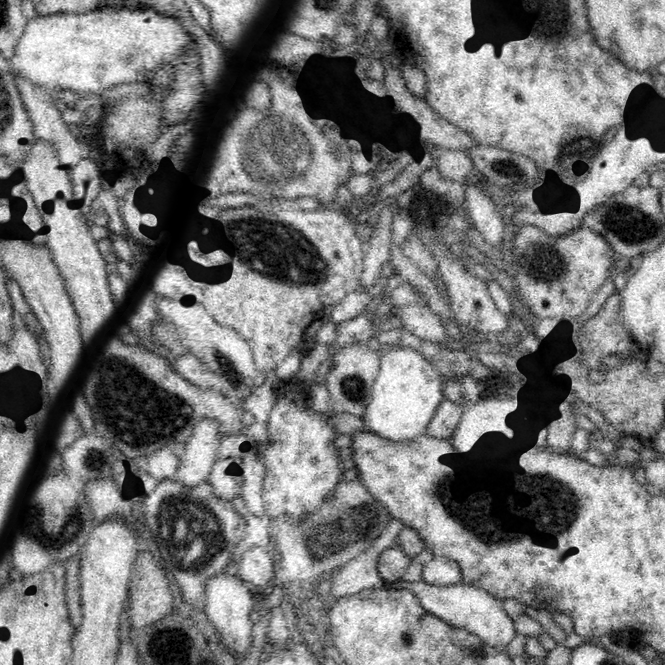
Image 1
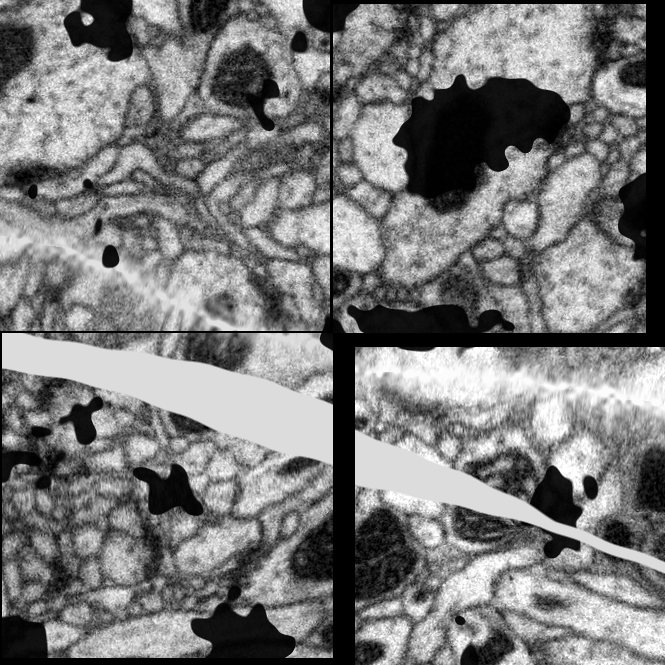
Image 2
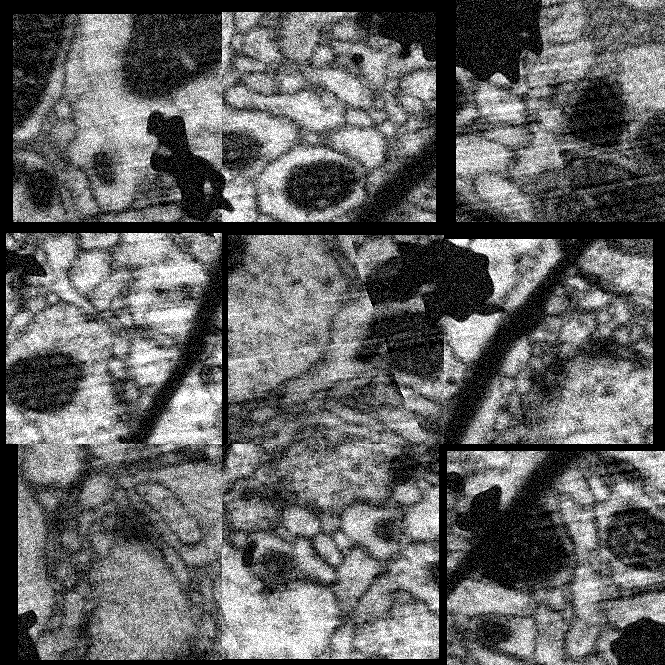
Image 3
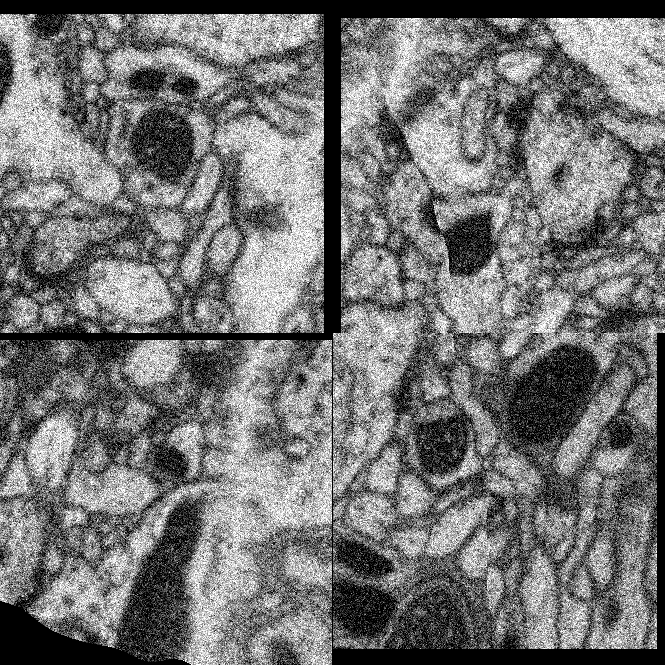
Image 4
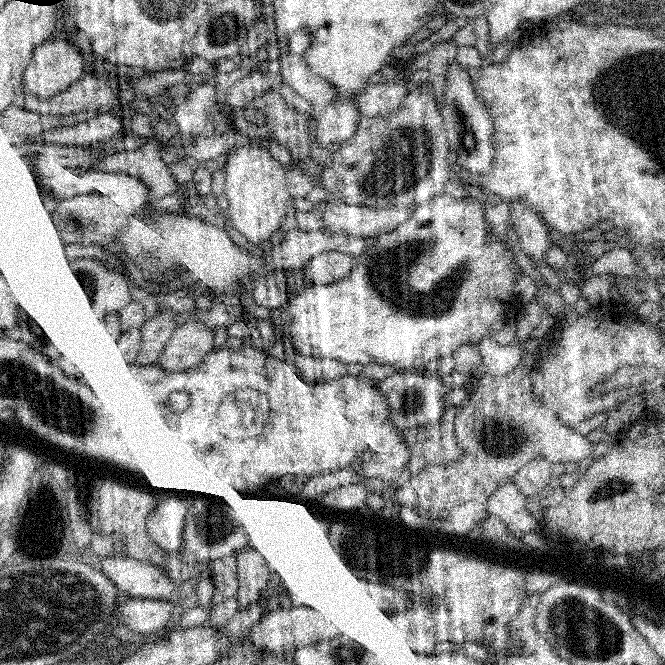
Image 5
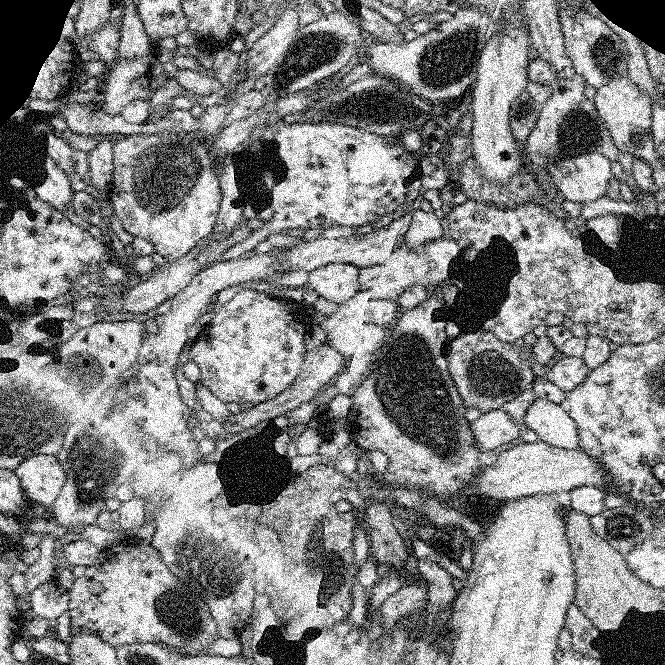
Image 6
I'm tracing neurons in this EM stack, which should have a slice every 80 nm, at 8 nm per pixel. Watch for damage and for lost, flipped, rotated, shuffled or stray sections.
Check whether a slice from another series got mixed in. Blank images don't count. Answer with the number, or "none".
6

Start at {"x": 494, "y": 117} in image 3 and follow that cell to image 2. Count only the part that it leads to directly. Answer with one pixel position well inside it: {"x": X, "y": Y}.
{"x": 573, "y": 470}

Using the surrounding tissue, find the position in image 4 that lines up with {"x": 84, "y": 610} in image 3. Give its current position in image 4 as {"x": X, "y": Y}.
{"x": 604, "y": 130}

